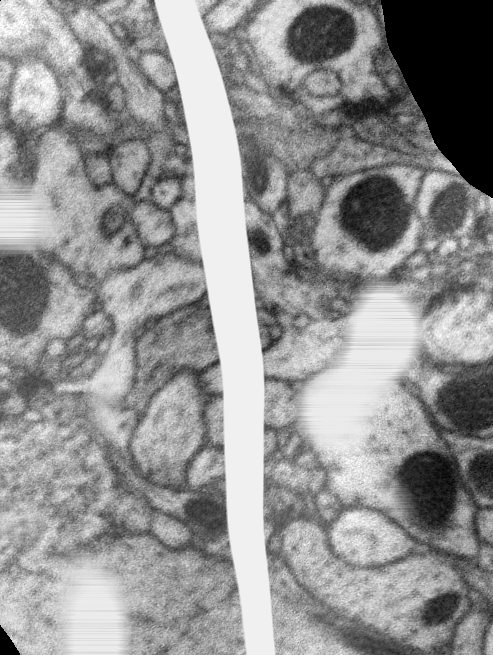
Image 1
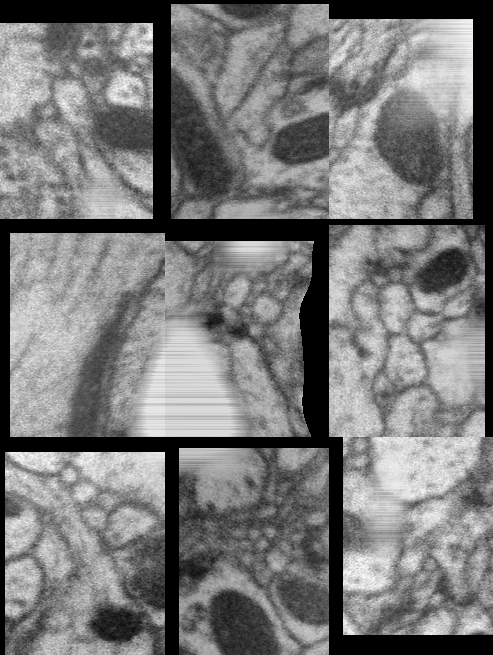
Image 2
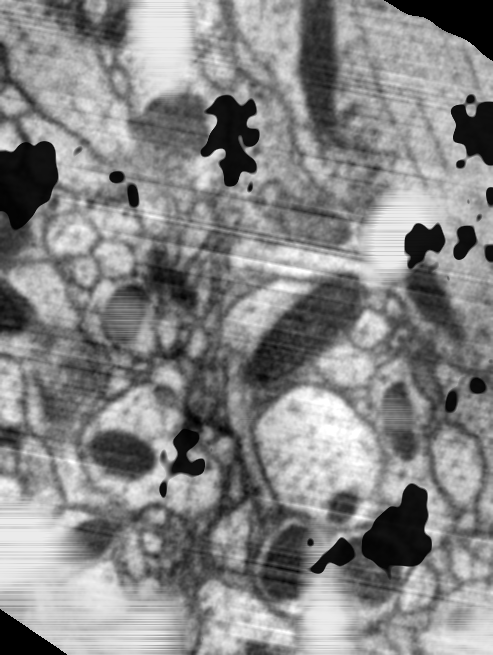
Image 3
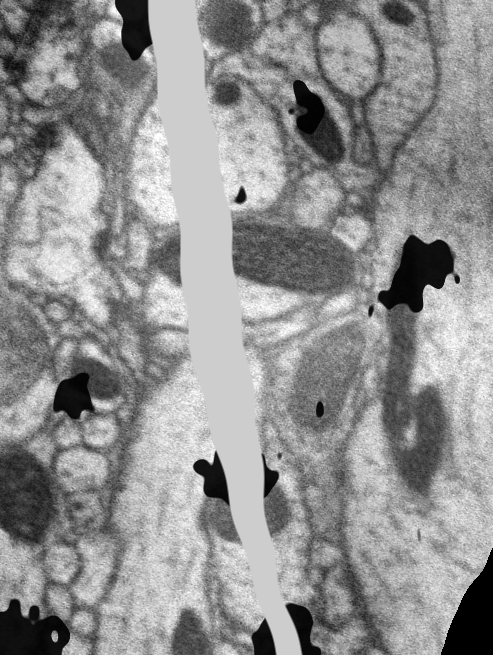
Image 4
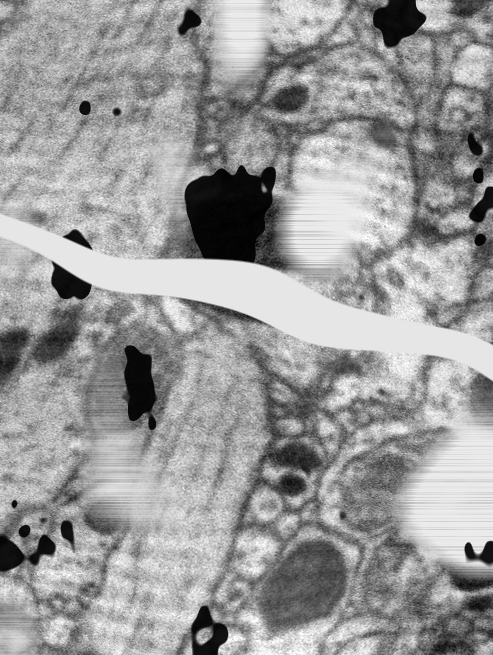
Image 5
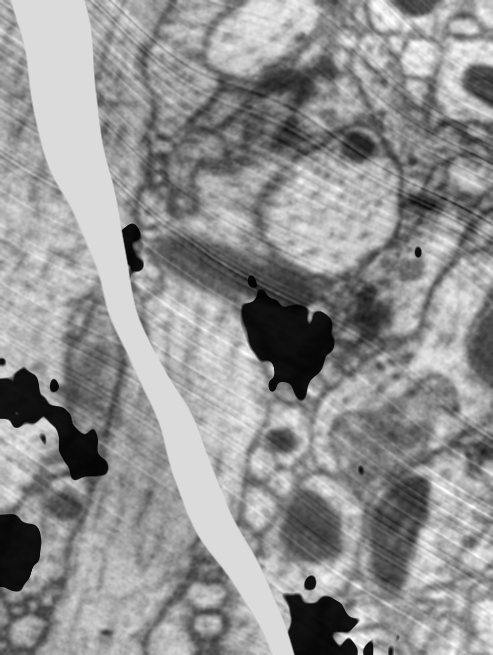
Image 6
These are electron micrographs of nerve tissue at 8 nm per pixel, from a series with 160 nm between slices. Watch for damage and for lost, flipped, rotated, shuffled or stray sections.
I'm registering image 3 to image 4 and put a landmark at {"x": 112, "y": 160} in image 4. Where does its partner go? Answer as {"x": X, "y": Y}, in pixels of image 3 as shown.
{"x": 242, "y": 487}

